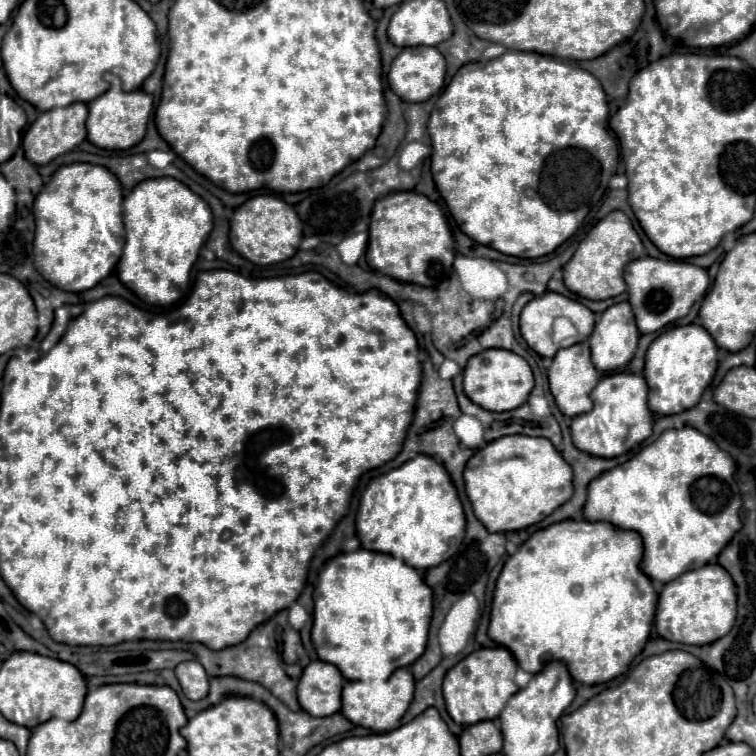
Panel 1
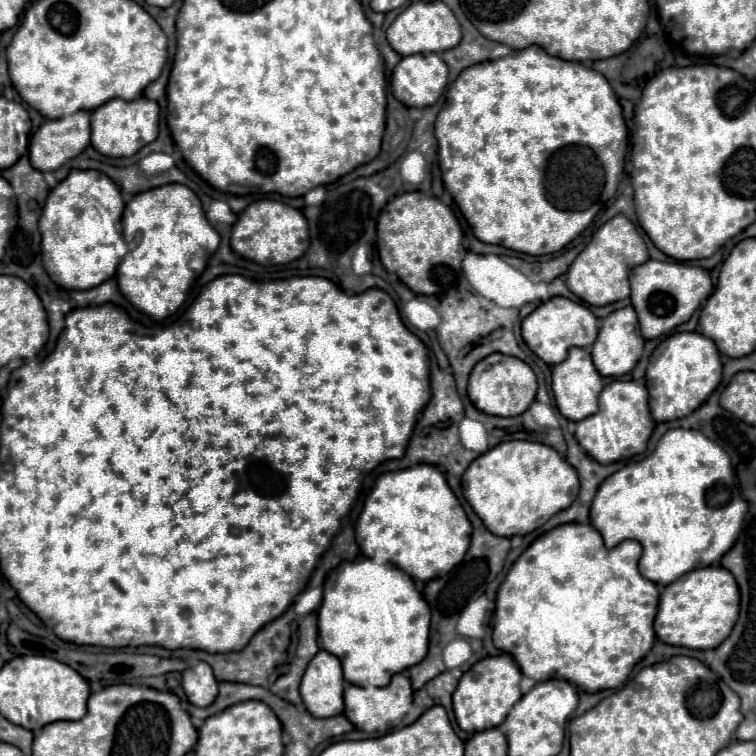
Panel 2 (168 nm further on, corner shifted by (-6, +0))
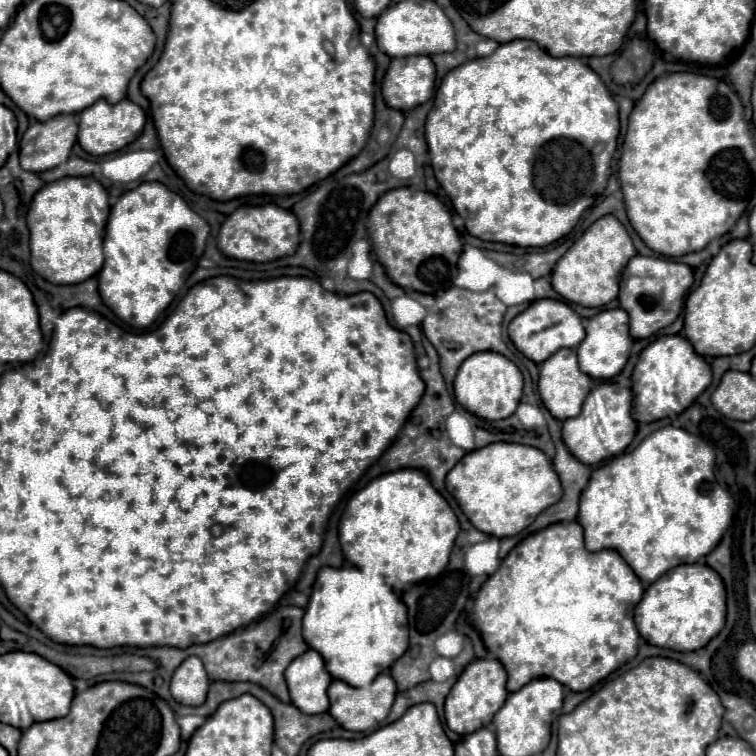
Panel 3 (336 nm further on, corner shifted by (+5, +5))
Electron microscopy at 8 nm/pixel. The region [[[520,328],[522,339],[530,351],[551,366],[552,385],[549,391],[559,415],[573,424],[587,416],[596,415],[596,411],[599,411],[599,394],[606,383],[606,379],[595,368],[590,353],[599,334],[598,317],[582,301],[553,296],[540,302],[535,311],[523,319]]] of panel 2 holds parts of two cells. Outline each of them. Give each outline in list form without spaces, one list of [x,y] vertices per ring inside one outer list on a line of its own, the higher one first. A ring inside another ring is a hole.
[[[553,296],[540,302],[535,311],[523,319],[520,328],[522,339],[530,351],[552,367],[566,359],[571,347],[591,348],[599,334],[600,326],[598,317],[584,302]]]
[[[571,347],[568,355],[561,363],[552,366],[552,385],[550,385],[552,403],[555,405],[559,415],[571,420],[573,424],[587,416],[596,415],[598,409],[598,398],[604,389],[604,379],[593,364],[591,348]]]

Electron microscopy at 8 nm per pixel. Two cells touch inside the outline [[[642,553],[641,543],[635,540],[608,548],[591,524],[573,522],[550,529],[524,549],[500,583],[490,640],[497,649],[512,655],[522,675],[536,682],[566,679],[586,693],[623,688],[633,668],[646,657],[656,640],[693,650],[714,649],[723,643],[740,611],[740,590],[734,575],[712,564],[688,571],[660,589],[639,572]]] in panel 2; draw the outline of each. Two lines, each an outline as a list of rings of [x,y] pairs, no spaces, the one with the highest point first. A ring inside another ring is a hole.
[[[573,522],[550,529],[524,549],[500,583],[490,640],[497,649],[512,655],[522,675],[536,682],[566,679],[586,693],[623,688],[633,668],[656,642],[654,621],[661,589],[639,572],[642,553],[641,543],[635,540],[608,548],[591,524]]]
[[[718,564],[688,571],[661,589],[654,621],[656,640],[693,650],[716,648],[727,639],[738,620],[739,592],[734,575]]]

